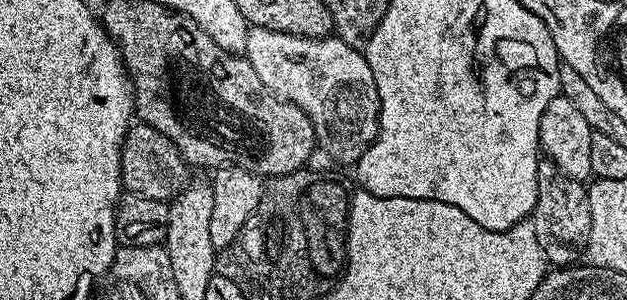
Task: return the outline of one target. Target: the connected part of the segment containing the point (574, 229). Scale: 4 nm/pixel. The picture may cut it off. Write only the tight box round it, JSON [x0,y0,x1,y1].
[531,158,591,266]

